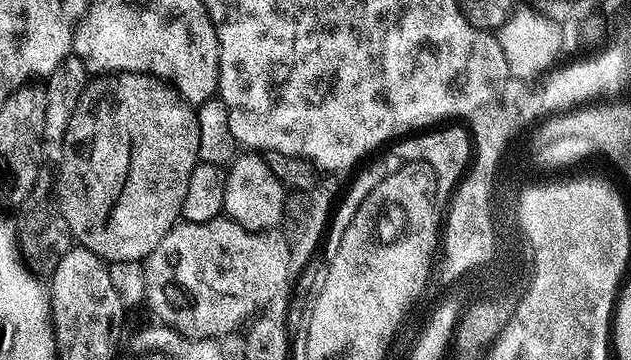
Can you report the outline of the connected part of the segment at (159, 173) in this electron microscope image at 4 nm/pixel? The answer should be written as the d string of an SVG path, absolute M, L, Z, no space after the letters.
M146 72L118 73L112 79L111 96L107 96L103 80L106 79L88 79L63 135L63 161L55 176L57 212L78 247L87 248L111 264L142 262L182 217L185 186L189 184L189 174L200 163L196 109L167 81Z

